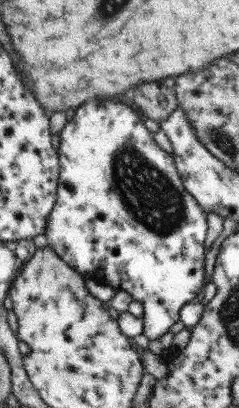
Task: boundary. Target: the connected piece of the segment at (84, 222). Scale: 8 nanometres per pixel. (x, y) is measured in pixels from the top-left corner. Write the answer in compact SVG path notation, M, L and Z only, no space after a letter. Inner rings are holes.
M128 100L88 101L76 109L76 113L70 121L67 121L64 128L59 133L60 146L58 147L60 161L60 178L56 191L56 205L48 215L46 221L46 236L48 245L52 248L66 264L72 266L82 277L98 280L112 287L116 292L127 291L134 300L140 301L144 306L144 315L141 317L144 323L144 335L150 340L160 339L162 335L170 331L170 327L180 321L180 310L191 301L196 299L196 295L204 289L206 281L206 271L204 261L206 261L206 246L204 241L207 235L207 212L205 212L195 197L184 188L182 179L178 174L173 156L164 151L154 140L153 133L144 126L144 117L138 110L129 104Z

